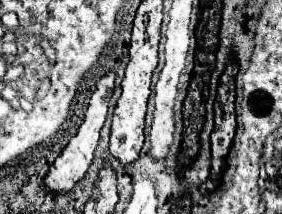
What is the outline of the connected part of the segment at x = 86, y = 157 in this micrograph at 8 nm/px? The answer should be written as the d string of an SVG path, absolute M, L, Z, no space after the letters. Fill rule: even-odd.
M108 72L106 76L102 76L96 84L96 92L92 94L90 98L90 106L86 110L86 116L84 116L84 122L82 126L78 128L78 134L68 142L68 146L62 150L62 154L54 160L54 164L50 166L46 178L44 178L44 190L50 192L50 194L64 194L64 192L70 192L88 172L92 160L94 160L94 150L98 146L98 140L100 140L100 128L104 126L104 120L106 120L106 110L108 110L108 100L114 92L114 78L116 74L114 72Z

